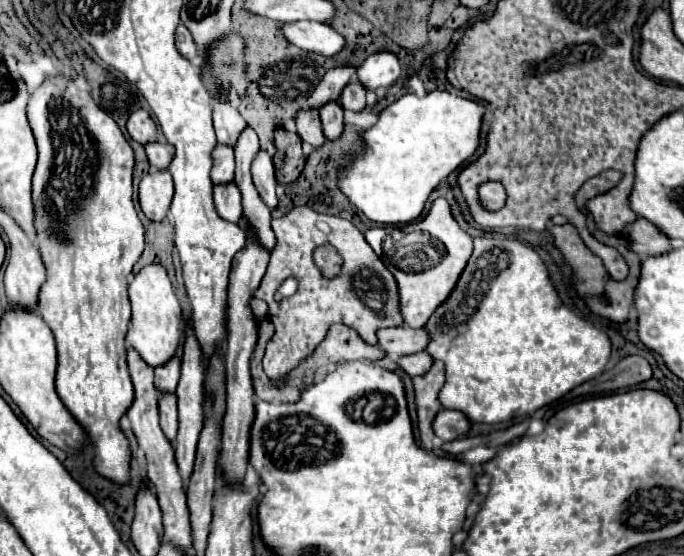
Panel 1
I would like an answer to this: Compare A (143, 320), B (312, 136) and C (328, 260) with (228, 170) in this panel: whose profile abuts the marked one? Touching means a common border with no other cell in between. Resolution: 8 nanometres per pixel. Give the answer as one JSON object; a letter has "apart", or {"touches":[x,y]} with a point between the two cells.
{"A":"apart","B":"apart","C":"apart"}

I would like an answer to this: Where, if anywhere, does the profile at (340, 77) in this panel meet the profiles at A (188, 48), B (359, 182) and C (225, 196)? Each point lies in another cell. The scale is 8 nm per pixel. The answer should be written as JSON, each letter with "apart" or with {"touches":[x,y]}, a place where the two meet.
{"A":"apart","B":"apart","C":"apart"}

